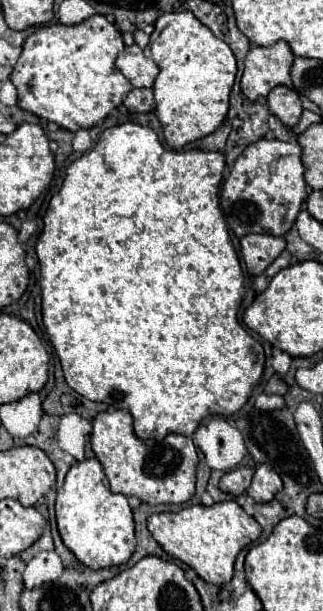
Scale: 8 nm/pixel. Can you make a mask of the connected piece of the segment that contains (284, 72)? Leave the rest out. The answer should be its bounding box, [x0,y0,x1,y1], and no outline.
[241,40,293,100]

